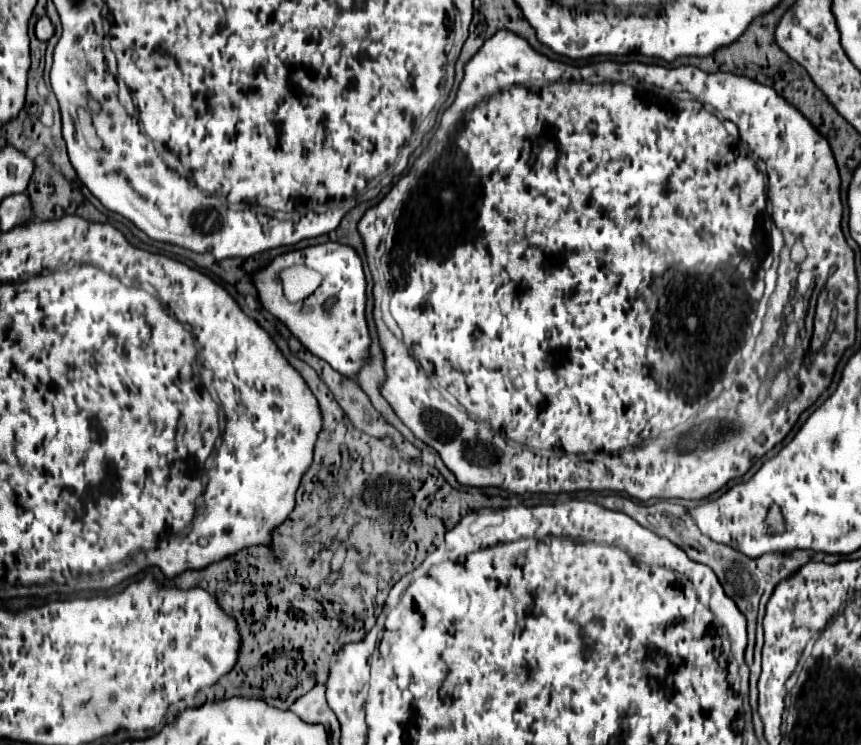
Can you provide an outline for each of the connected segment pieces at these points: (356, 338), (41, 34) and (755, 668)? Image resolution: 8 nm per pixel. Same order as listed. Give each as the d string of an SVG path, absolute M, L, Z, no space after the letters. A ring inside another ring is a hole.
M326 242L310 246L302 252L302 260L308 268L314 268L324 276L322 286L316 290L320 294L320 304L290 304L282 292L280 272L288 266L300 264L300 250L286 252L282 256L276 256L268 266L256 270L252 274L252 282L258 290L258 298L262 302L262 308L268 310L272 316L276 316L312 354L326 360L334 370L338 370L344 376L358 374L360 366L364 364L368 356L370 346L370 334L368 324L364 316L366 306L366 278L362 270L362 262L354 248L338 244L338 242ZM328 298L334 298L334 304L326 310L324 304Z
M42 16L42 18L38 20L38 24L36 24L36 36L38 36L38 40L48 42L48 40L52 38L52 34L54 34L52 22L50 22L46 16Z
M608 496L608 498L604 498L602 506L606 506L608 510L616 510L616 512L628 514L630 518L634 518L634 520L636 520L638 524L642 524L644 528L652 530L652 532L658 534L658 536L668 538L670 542L674 542L676 546L680 546L682 550L686 550L686 554L688 554L692 560L696 560L696 562L700 562L700 564L706 564L706 566L710 566L710 568L714 570L714 574L718 576L720 584L724 586L724 592L736 602L736 606L740 608L740 612L746 616L748 624L750 624L750 626L748 626L748 638L750 638L748 654L750 654L750 650L752 650L752 654L756 654L756 656L754 656L754 660L746 660L746 664L748 664L748 668L750 668L750 700L752 700L752 708L756 708L756 702L758 702L756 682L758 682L758 678L760 678L760 650L762 650L762 648L760 648L760 642L756 640L756 616L758 616L758 602L760 602L760 598L762 598L762 594L764 594L764 588L766 588L768 580L772 580L774 586L776 586L782 578L794 574L794 572L796 572L800 566L804 566L806 562L836 564L842 556L840 556L840 554L814 552L814 550L792 550L790 554L780 554L780 552L772 554L772 552L768 552L768 554L764 554L764 556L760 556L760 558L748 558L748 556L744 556L742 552L734 550L732 546L718 544L718 542L710 540L708 536L704 536L704 534L696 528L694 520L688 516L686 508L680 506L680 504L656 502L656 504L652 504L652 506L644 506L644 504L632 502L630 498Z

